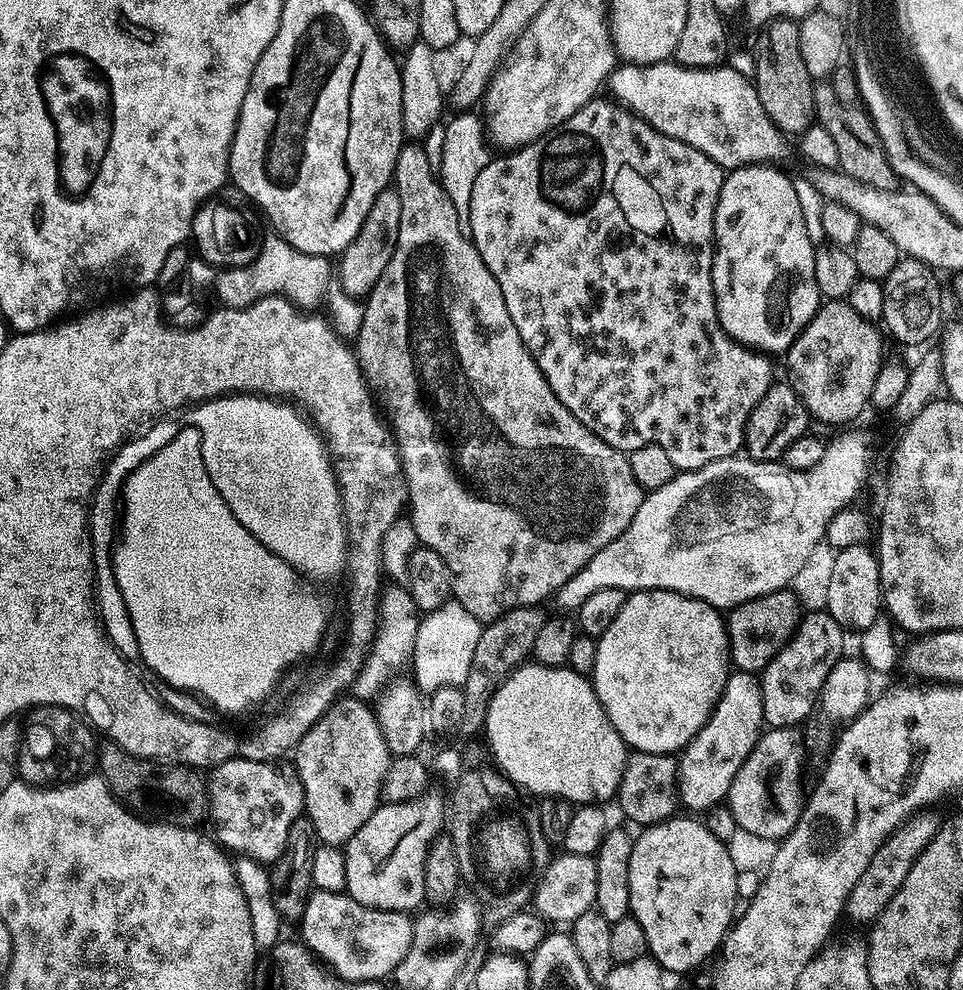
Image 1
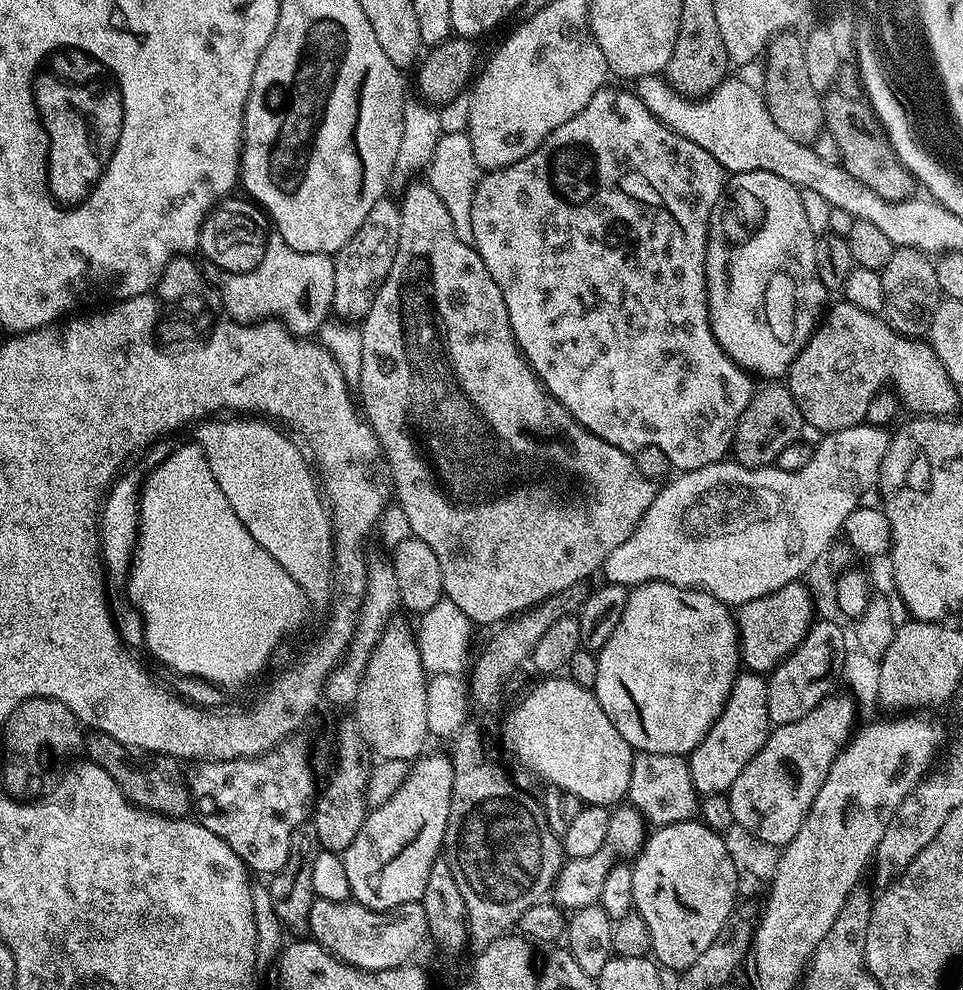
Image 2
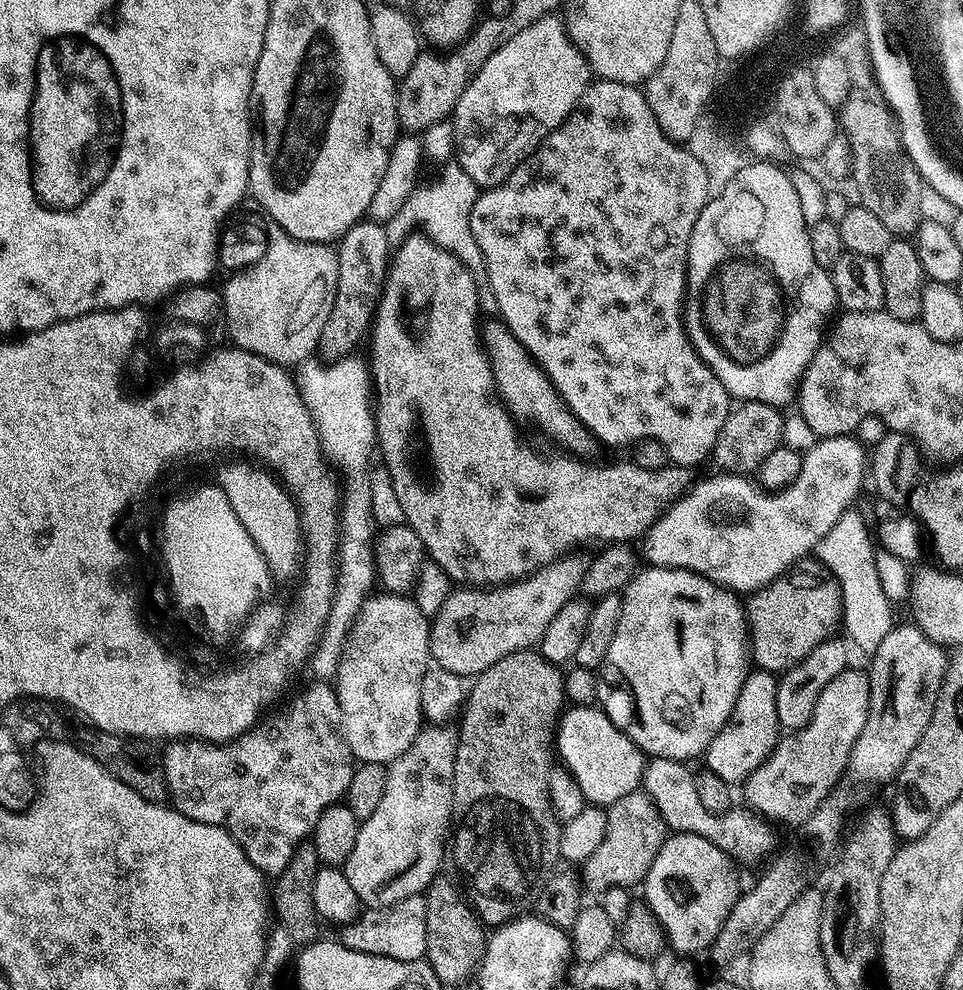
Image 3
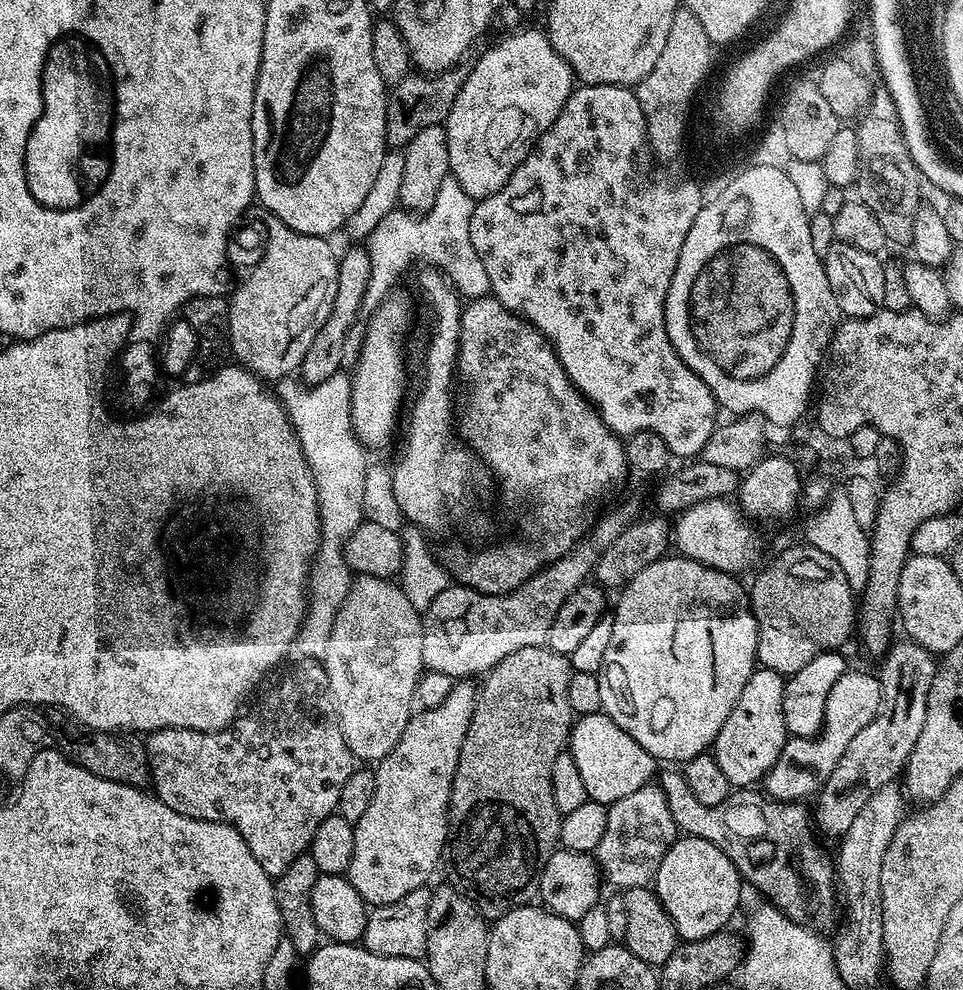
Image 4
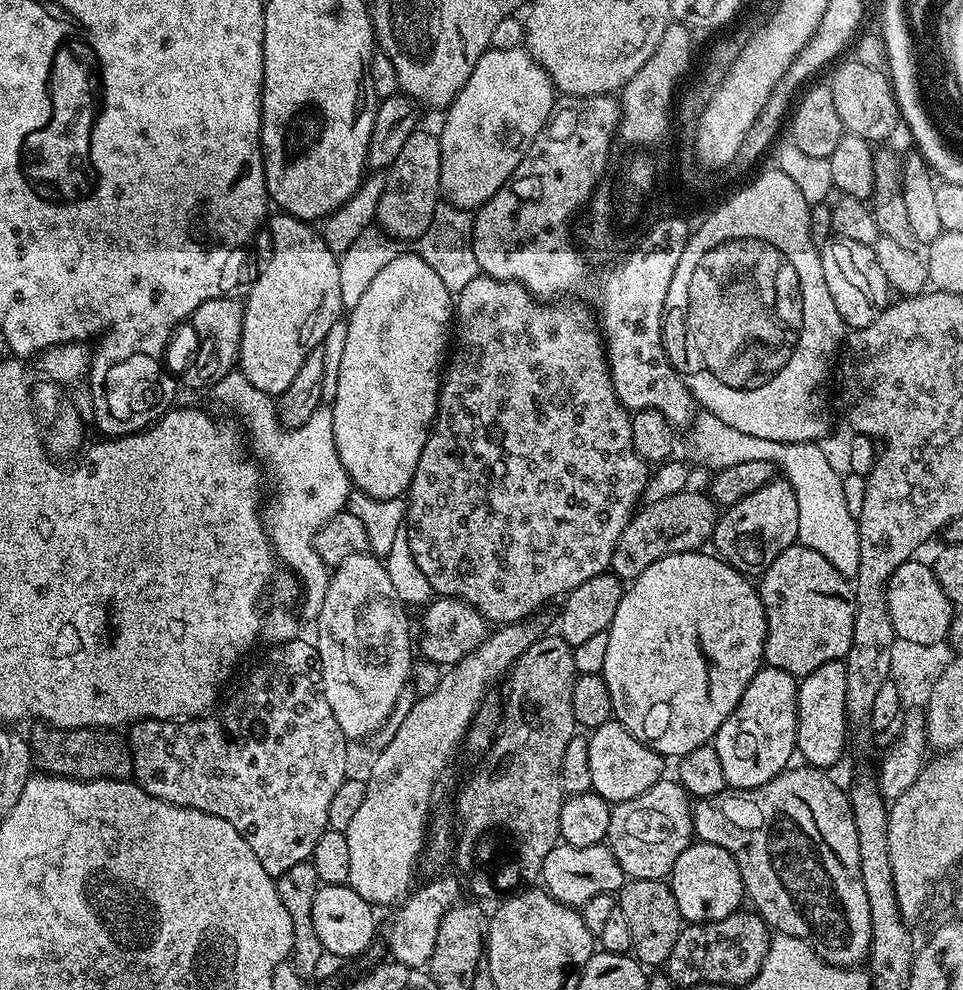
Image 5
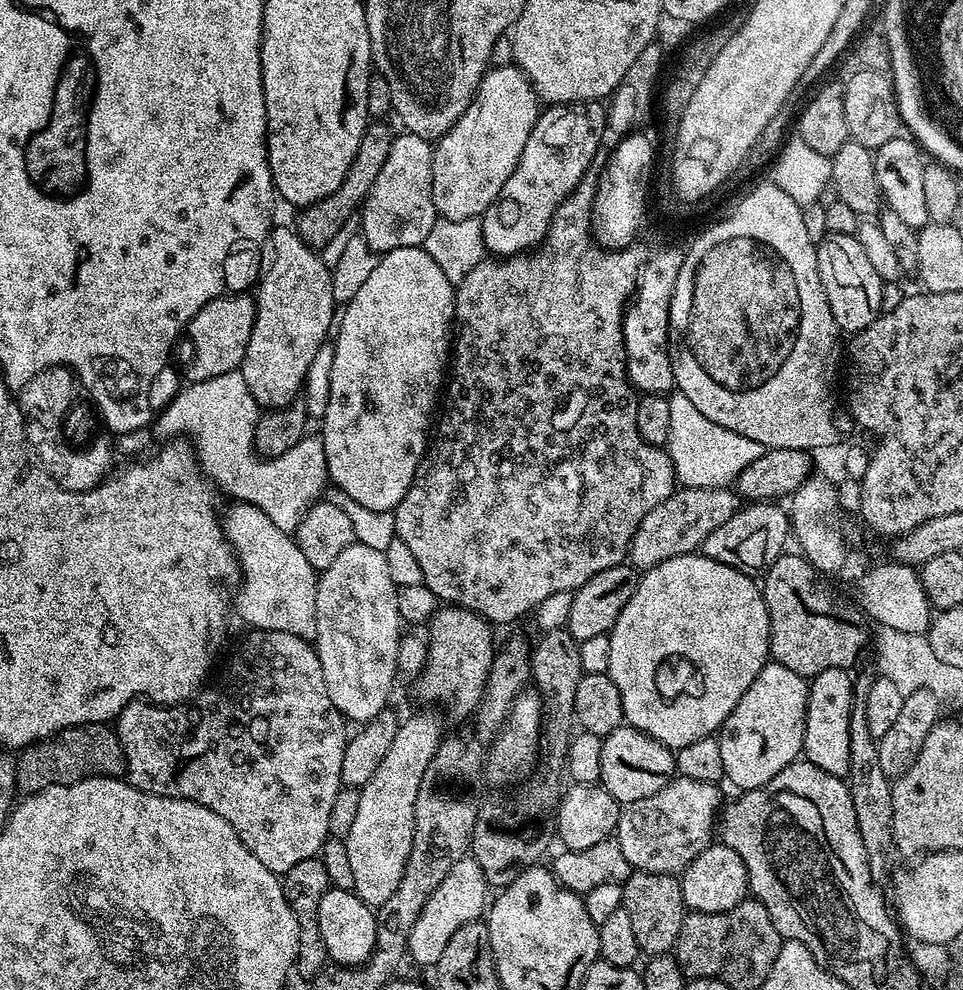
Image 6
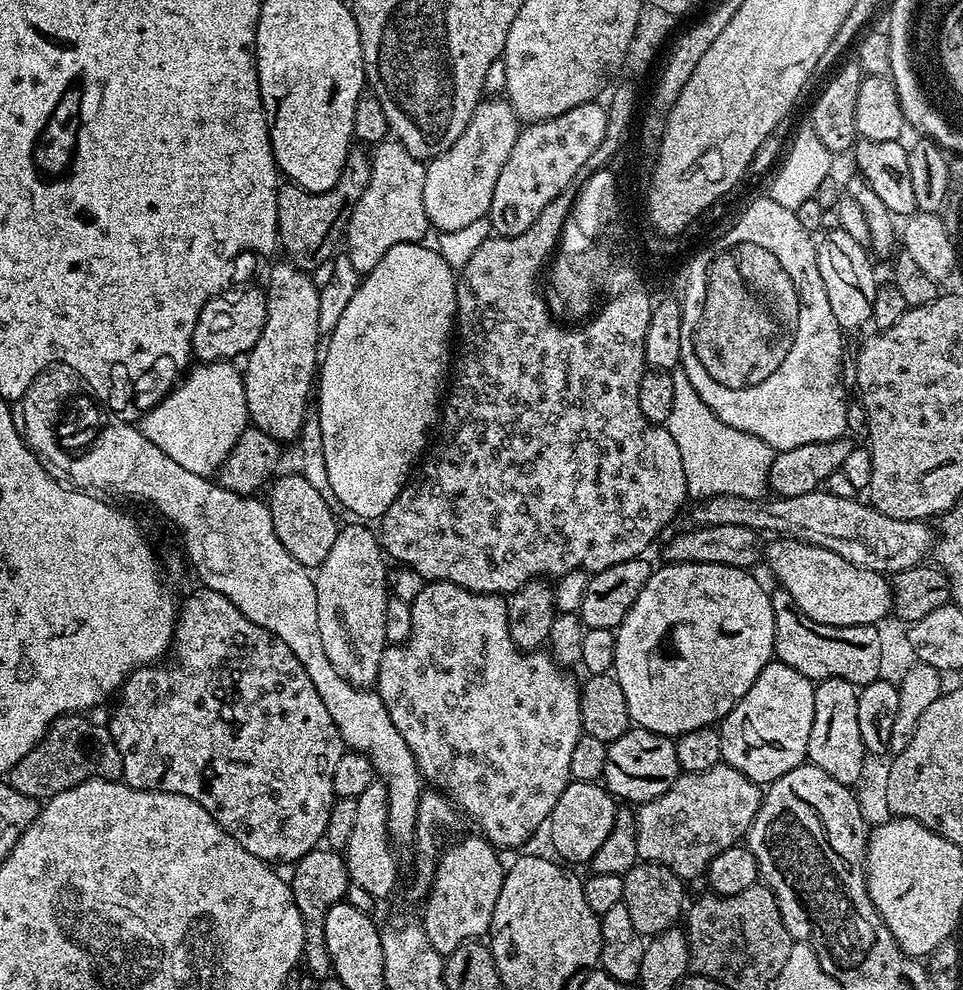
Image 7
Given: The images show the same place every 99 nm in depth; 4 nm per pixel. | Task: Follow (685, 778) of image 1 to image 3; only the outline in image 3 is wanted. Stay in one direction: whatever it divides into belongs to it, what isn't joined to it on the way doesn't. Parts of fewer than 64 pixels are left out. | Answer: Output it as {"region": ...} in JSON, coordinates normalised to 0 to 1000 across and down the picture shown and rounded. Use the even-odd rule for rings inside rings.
{"region":[[[792,677],[778,678],[777,684],[771,689],[771,697],[766,697],[766,709],[762,709],[760,726],[737,749],[735,759],[729,768],[733,770],[734,779],[746,782],[754,791],[764,794],[777,787],[777,784],[806,756],[812,742],[808,729],[808,693],[807,684]]]}

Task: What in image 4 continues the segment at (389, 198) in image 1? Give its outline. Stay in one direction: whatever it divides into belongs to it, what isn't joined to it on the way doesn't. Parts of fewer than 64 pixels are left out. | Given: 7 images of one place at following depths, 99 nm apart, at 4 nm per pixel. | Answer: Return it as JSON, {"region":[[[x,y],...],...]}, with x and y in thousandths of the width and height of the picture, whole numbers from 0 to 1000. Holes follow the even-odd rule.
{"region":[[[366,249],[368,251],[363,252],[358,259],[356,256],[351,263],[353,272],[351,273],[351,297],[347,297],[347,313],[343,313],[343,321],[339,321],[339,325],[334,325],[334,333],[330,333],[330,337],[326,337],[326,345],[322,345],[322,354],[318,354],[318,362],[314,362],[309,373],[310,383],[320,390],[339,386],[339,382],[343,382],[358,371],[357,355],[361,352],[361,338],[364,337],[370,322],[375,322],[376,319],[376,297],[380,297],[380,285],[384,285],[384,261],[381,249]]]}

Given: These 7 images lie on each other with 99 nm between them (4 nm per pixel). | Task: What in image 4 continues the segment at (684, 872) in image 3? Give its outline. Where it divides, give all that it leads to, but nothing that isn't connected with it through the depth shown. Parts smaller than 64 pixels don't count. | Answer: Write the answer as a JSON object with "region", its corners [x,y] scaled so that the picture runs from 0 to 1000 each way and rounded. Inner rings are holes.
{"region":[[[707,843],[692,859],[692,867],[683,875],[679,900],[696,923],[703,946],[707,951],[728,949],[757,936],[756,928],[768,913],[768,893],[767,879],[741,851]]]}

